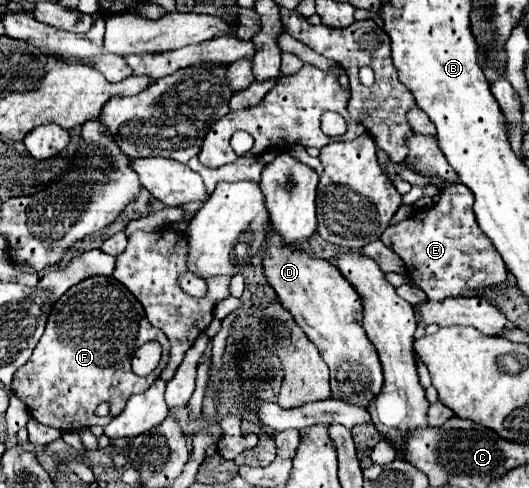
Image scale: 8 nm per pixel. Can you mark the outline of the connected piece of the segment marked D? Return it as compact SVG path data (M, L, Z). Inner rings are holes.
M271 225L267 227L263 269L267 283L275 289L281 305L295 317L295 323L299 323L323 355L331 371L331 397L367 407L383 385L383 371L377 351L361 325L363 303L353 285L329 261L313 257L295 245L285 245Z

